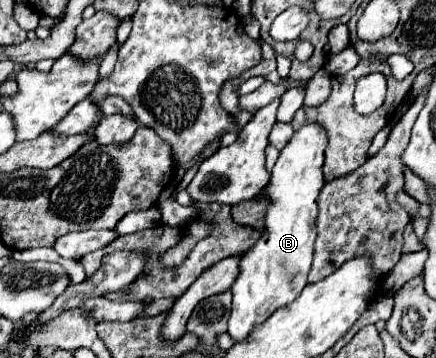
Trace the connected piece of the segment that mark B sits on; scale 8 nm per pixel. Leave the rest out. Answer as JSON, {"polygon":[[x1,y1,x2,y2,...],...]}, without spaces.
{"polygon":[[305,124,293,134,291,142,281,150,281,156,271,170,271,180,265,188,265,196,271,200,271,204,265,210,263,234,261,234,259,242,255,242,255,246,251,246,251,250,247,250,241,256,239,276,231,286,233,310,231,310,231,318,229,318,229,334,235,342,245,340,257,324,265,322,277,308,293,302,301,294,301,290,307,286,307,274,311,270,311,258,313,258,313,244,317,238,317,230,315,230,315,220,317,220,317,210,319,210,317,198,325,184,325,180,323,180,325,146,327,146,325,130,317,124]]}

